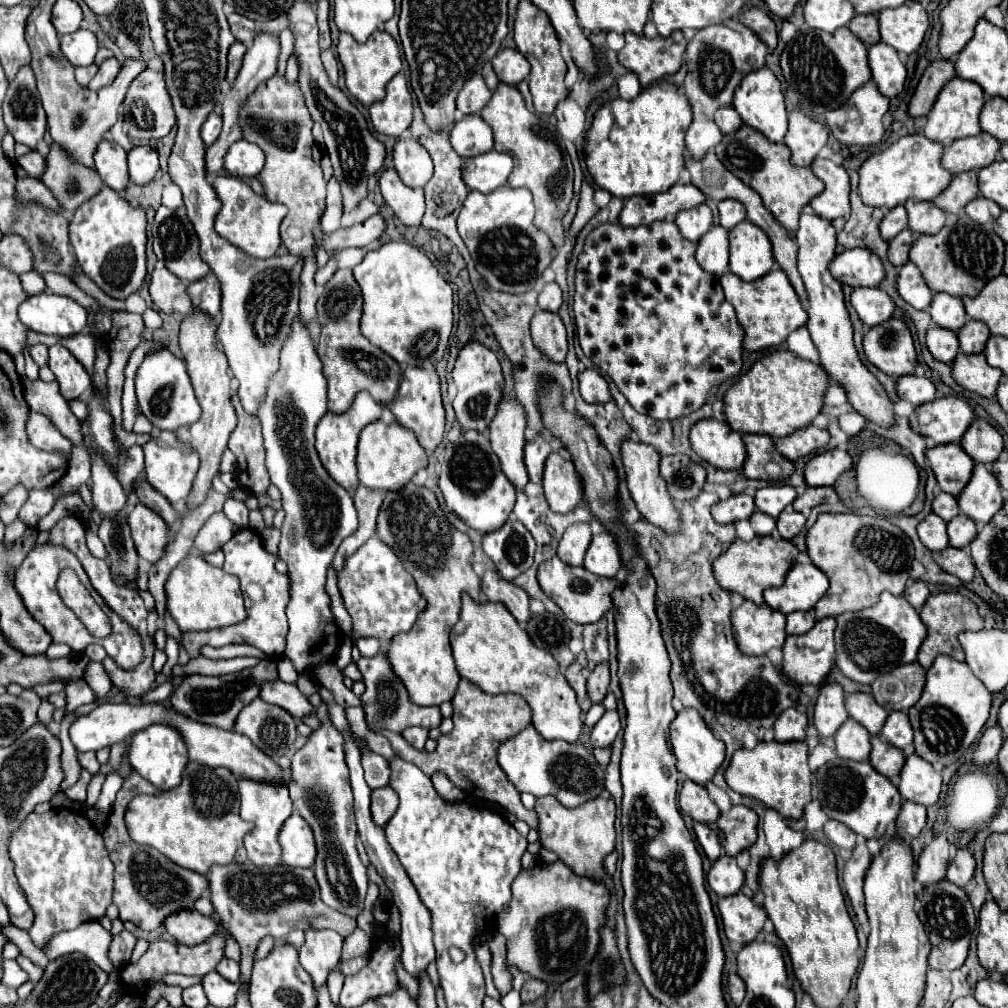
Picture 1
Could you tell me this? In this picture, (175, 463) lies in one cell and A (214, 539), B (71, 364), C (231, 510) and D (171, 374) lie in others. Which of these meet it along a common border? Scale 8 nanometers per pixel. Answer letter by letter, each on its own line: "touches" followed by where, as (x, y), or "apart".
A: apart
B: apart
C: apart
D: touches (165, 430)

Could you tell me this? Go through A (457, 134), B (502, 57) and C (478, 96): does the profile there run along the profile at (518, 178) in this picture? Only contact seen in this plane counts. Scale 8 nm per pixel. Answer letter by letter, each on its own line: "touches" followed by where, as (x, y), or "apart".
A: touches (490, 128)
B: touches (508, 84)
C: touches (487, 102)

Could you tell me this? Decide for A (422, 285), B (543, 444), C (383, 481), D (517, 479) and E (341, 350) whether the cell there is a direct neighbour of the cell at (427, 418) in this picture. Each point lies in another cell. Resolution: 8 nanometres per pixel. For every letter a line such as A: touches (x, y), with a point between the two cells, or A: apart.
A: touches (417, 366)
B: apart
C: touches (414, 435)
D: apart
E: touches (397, 387)

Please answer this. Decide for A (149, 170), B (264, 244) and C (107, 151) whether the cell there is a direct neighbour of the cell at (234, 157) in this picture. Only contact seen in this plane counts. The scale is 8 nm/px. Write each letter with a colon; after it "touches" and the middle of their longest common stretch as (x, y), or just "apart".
A: apart
B: touches (233, 175)
C: apart

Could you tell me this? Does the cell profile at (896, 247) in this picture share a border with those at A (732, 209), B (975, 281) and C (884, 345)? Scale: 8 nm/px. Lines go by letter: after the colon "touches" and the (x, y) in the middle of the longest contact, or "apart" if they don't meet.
A: apart
B: touches (911, 247)
C: apart

